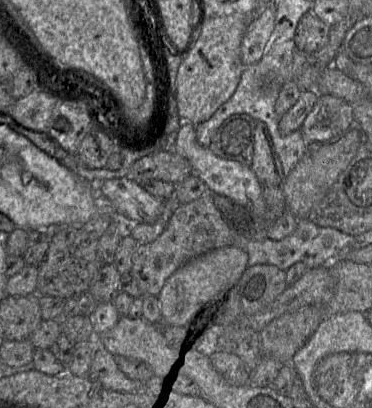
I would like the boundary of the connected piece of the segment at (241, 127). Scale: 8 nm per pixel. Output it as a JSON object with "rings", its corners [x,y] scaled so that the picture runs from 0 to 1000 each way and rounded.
{"rings":[[[632,279],[578,321],[559,363],[586,385],[672,409],[680,390],[688,294]]]}

